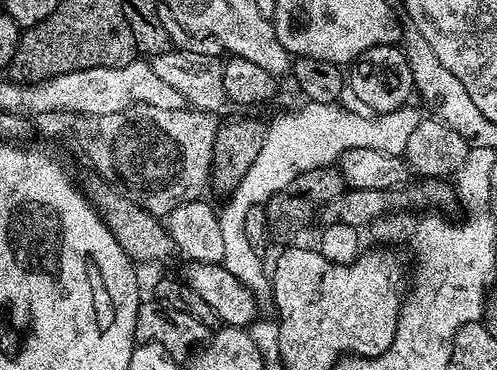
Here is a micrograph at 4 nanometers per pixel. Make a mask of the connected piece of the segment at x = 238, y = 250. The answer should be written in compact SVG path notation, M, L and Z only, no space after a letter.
M336 102L334 104L304 103L304 108L287 112L275 121L270 121L265 134L265 146L257 153L249 174L239 180L235 191L226 197L227 205L218 209L221 222L221 238L225 238L223 265L229 274L237 277L237 282L249 286L256 297L266 297L269 292L269 272L263 269L263 260L257 248L245 238L245 214L256 204L255 179L257 176L300 176L309 170L330 168L349 150L379 150L379 132L387 132L387 124L395 124L395 116L388 112L362 117L350 113Z

